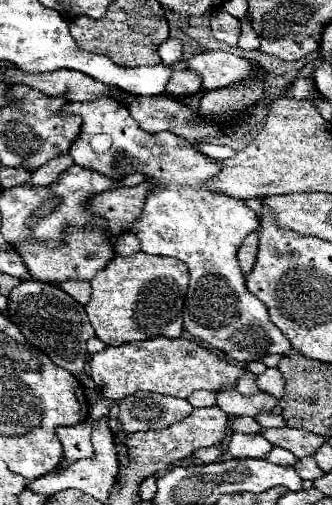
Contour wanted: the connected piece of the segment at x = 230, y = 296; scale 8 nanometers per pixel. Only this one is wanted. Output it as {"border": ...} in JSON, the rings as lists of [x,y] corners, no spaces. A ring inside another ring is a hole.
{"border":[[[100,97],[84,103],[66,103],[60,109],[60,113],[82,117],[82,131],[76,143],[72,143],[70,147],[70,155],[76,165],[98,171],[110,179],[124,179],[132,173],[142,173],[144,177],[152,179],[154,187],[148,193],[142,211],[142,225],[134,225],[132,231],[138,235],[144,253],[176,257],[188,265],[190,287],[184,303],[184,329],[190,333],[190,337],[212,349],[222,351],[226,359],[238,363],[258,361],[272,353],[290,353],[292,345],[288,343],[288,339],[284,339],[282,331],[272,323],[266,305],[260,299],[256,299],[256,295],[248,293],[248,289],[244,287],[244,273],[236,257],[240,241],[244,241],[248,233],[256,231],[260,225],[256,213],[242,199],[232,199],[230,195],[216,195],[216,191],[208,191],[208,179],[218,175],[220,163],[206,157],[194,145],[190,145],[186,139],[180,139],[178,135],[172,135],[168,131],[148,133],[140,129],[140,125],[128,113],[128,107],[112,97]]]}

